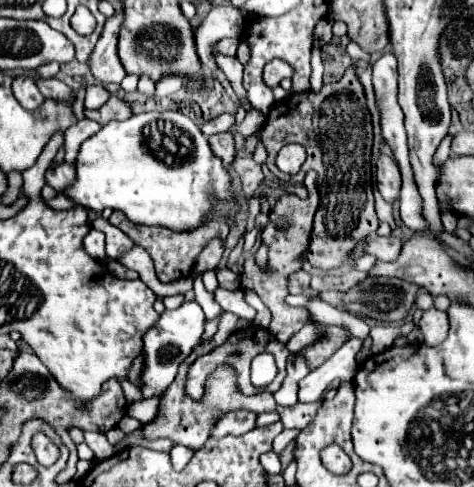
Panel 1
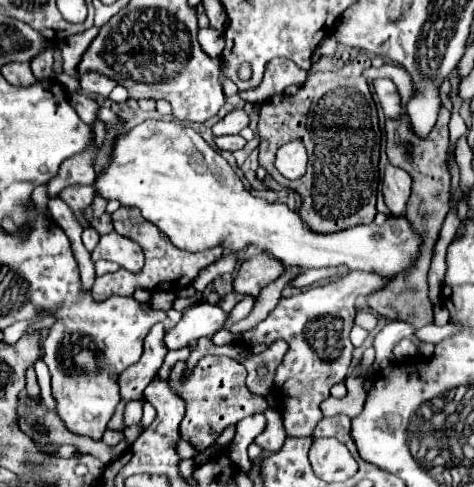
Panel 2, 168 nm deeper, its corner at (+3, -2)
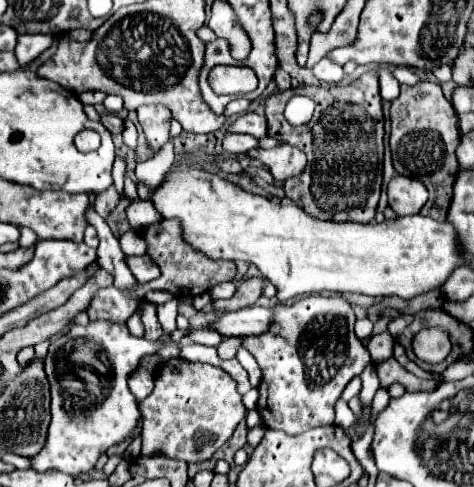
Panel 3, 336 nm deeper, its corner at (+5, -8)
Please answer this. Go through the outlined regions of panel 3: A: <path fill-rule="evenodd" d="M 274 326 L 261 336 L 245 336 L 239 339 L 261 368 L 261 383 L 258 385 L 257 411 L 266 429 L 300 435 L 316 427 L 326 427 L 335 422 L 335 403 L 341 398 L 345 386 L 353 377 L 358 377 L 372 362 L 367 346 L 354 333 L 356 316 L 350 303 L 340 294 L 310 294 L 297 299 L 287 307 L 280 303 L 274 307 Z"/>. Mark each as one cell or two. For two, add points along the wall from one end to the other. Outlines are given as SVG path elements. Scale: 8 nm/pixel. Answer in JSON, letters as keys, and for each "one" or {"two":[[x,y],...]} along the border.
{"A":"one"}

